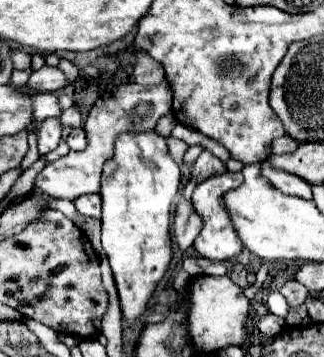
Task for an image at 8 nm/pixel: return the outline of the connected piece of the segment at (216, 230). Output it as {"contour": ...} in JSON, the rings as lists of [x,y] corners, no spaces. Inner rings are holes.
{"contour":[[[225,173],[225,175],[219,175],[219,177],[209,177],[207,181],[199,183],[199,185],[195,187],[195,191],[193,191],[193,197],[191,197],[193,209],[195,209],[195,213],[197,213],[197,215],[201,217],[201,221],[203,221],[201,233],[197,235],[193,247],[195,247],[195,251],[197,251],[201,257],[205,257],[205,259],[209,259],[209,261],[233,259],[233,257],[237,257],[237,255],[241,253],[241,249],[243,249],[239,237],[235,237],[235,229],[233,229],[233,225],[231,225],[231,219],[227,217],[227,211],[223,209],[223,199],[221,199],[221,195],[223,195],[225,191],[239,187],[241,183],[243,183],[243,175],[241,175],[241,173]]]}

